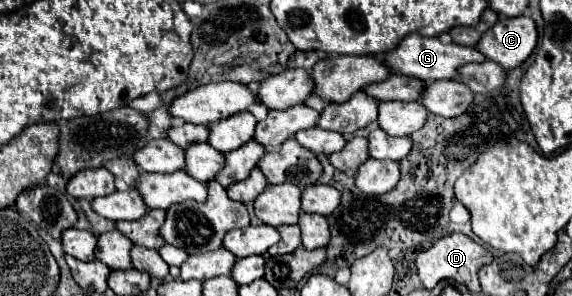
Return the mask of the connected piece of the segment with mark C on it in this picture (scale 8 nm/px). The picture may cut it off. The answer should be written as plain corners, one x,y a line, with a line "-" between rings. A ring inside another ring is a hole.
531,17
503,19
487,29
475,49
479,49
487,59
499,63
503,69
519,67
537,45
537,29

